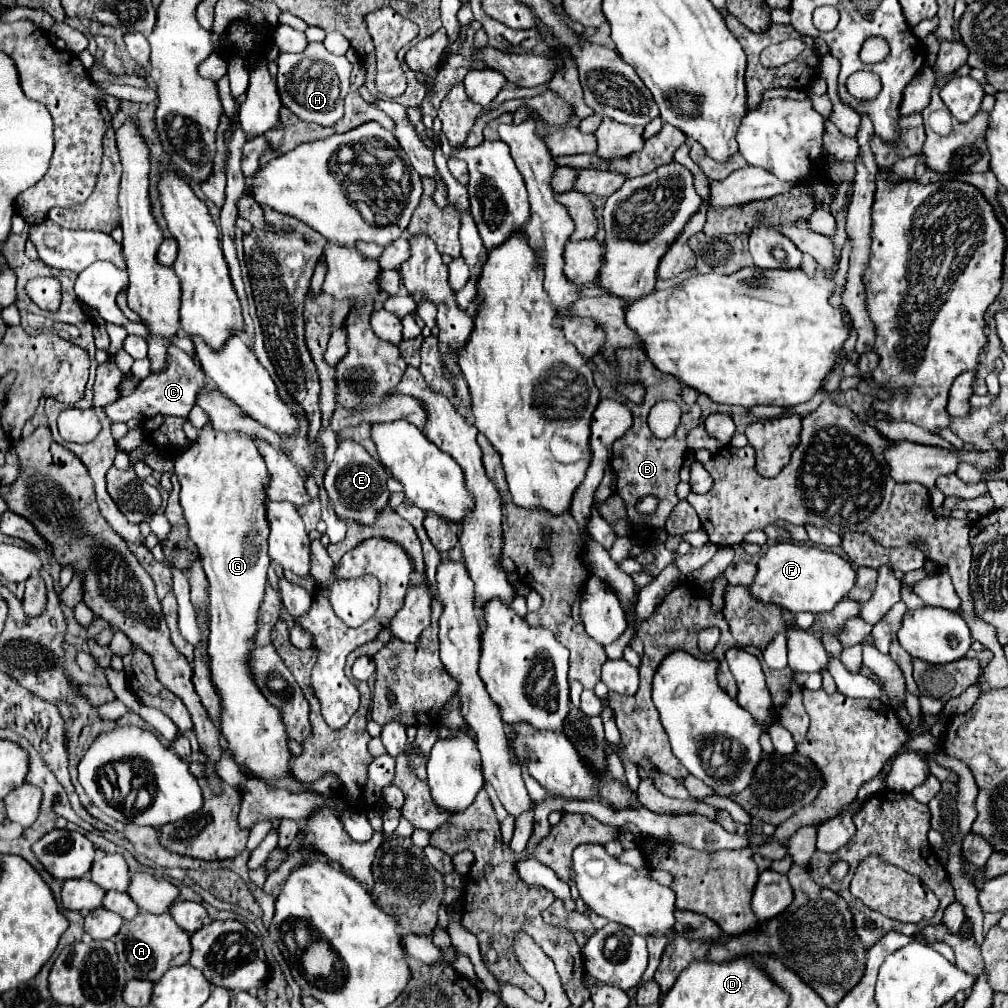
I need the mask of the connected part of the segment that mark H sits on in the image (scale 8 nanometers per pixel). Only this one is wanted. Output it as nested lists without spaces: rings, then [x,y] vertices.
[[[309,43],[303,53],[279,53],[277,57],[277,89],[281,101],[299,119],[333,125],[343,117],[343,99],[349,93],[351,63],[347,57],[337,57],[325,49],[323,43]]]

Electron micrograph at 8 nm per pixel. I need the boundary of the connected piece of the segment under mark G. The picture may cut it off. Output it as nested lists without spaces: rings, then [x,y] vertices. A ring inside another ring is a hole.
[[[205,425],[199,433],[197,443],[175,459],[175,475],[181,483],[181,505],[189,525],[189,537],[195,541],[205,575],[209,579],[209,671],[213,687],[221,699],[221,733],[226,739],[226,751],[237,763],[239,771],[249,771],[253,777],[261,779],[269,789],[277,789],[281,777],[291,777],[289,761],[293,757],[289,749],[289,735],[283,723],[283,713],[279,707],[263,699],[263,693],[251,677],[251,649],[257,635],[257,615],[265,595],[269,555],[267,555],[267,519],[263,511],[267,473],[263,457],[259,455],[255,443],[239,431],[217,433]]]

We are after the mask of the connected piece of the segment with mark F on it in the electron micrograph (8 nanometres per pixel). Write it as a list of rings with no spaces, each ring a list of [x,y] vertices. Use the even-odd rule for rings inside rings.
[[[775,543],[757,561],[757,575],[749,585],[751,595],[761,603],[773,603],[789,613],[809,611],[813,615],[831,611],[855,585],[855,569],[837,553],[807,543]]]

